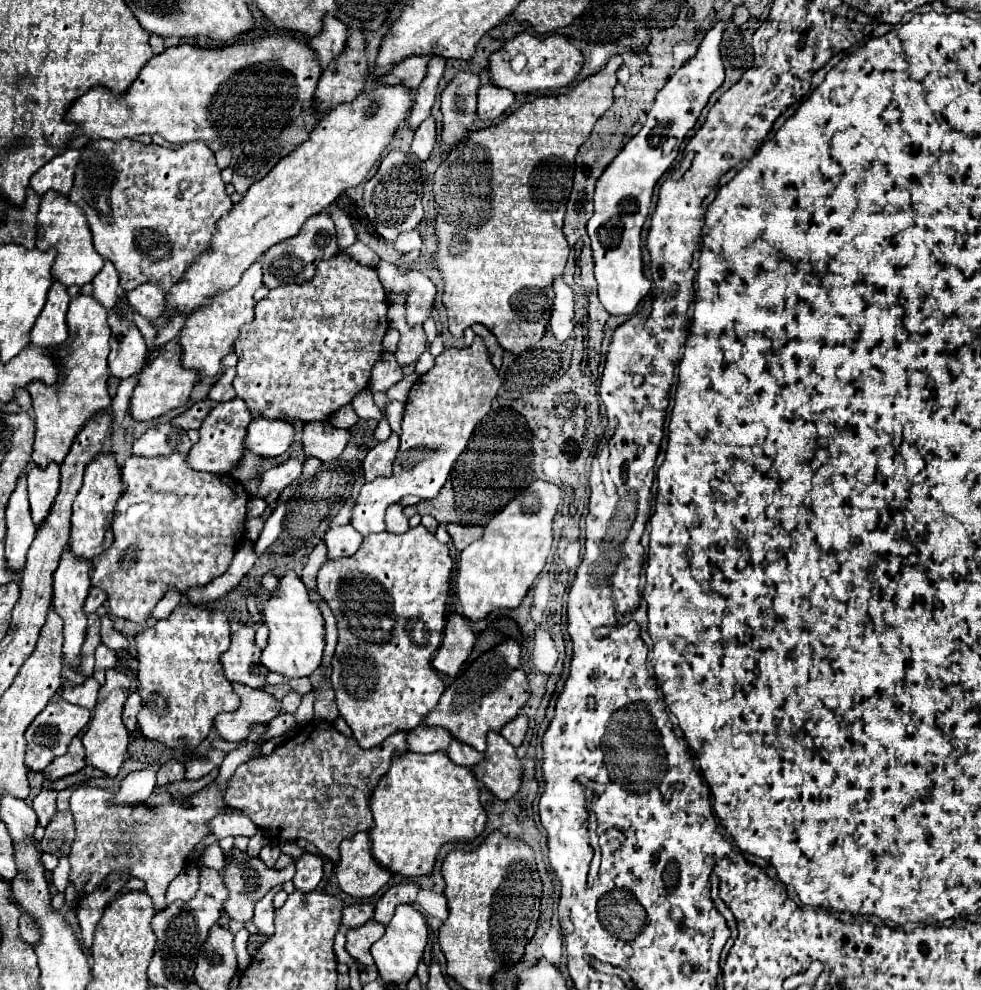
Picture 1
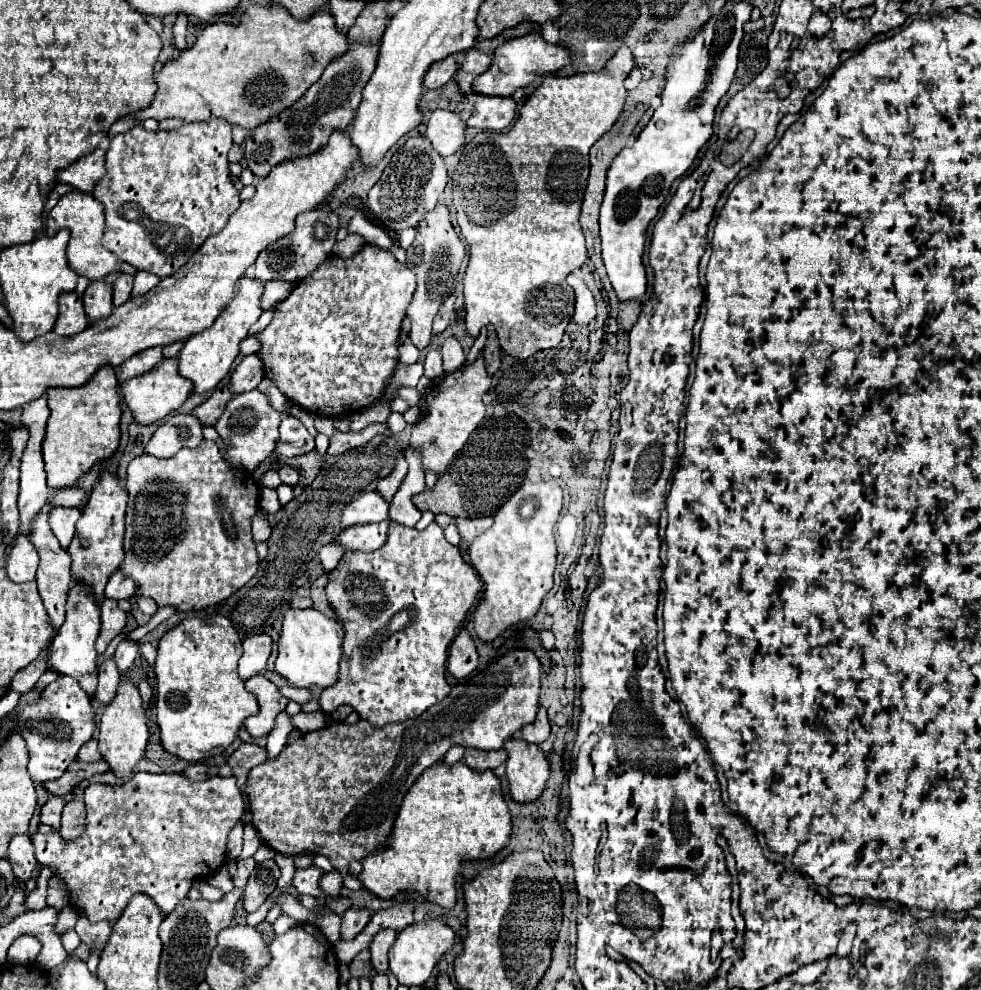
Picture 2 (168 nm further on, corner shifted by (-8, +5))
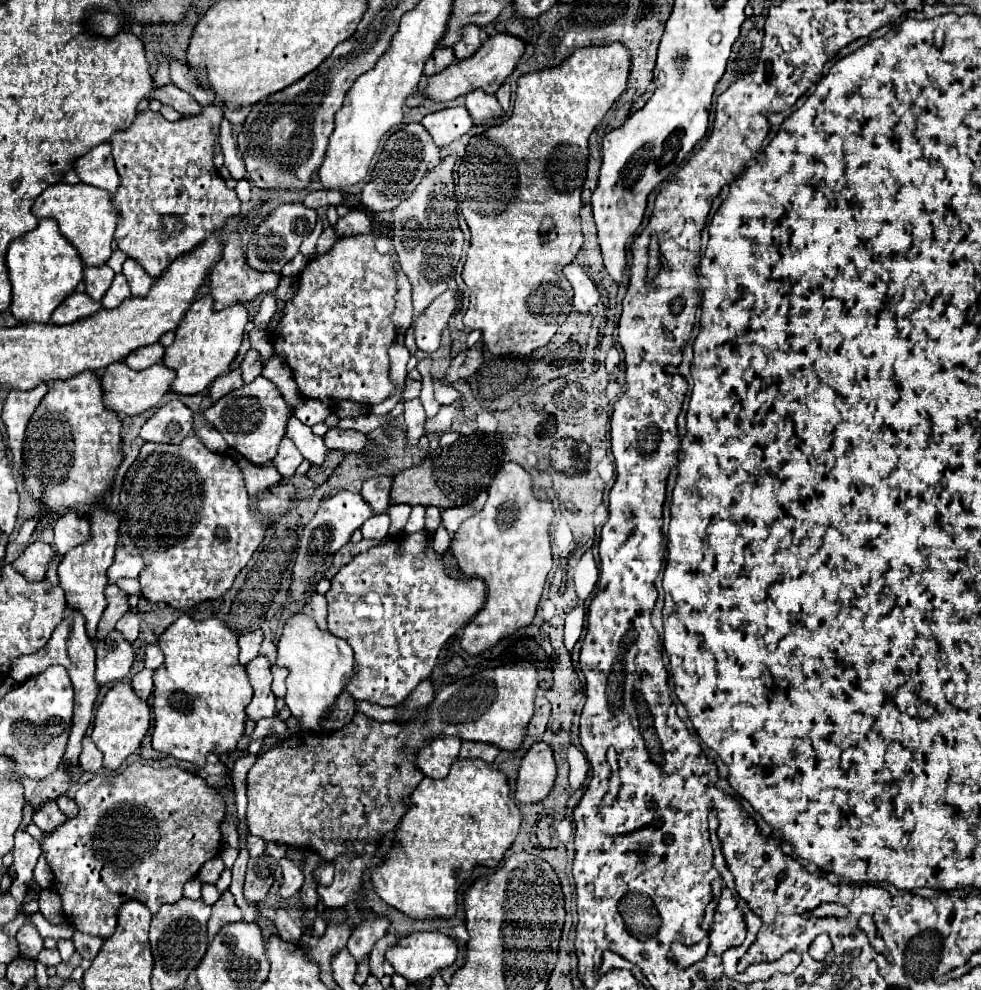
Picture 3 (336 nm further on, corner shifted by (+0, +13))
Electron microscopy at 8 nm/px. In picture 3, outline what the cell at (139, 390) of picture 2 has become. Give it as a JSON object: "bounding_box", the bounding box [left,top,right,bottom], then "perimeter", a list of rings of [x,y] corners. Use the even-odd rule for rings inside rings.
{"bounding_box":[102,363,176,415],"perimeter":[[[124,363],[108,365],[106,373],[102,375],[104,403],[108,405],[108,409],[112,409],[116,413],[142,415],[144,411],[148,411],[148,409],[152,409],[152,407],[156,407],[160,403],[160,399],[170,391],[170,385],[172,385],[174,377],[176,377],[176,371],[168,369],[162,363],[152,365],[150,369],[144,369],[144,371],[132,371]]]}

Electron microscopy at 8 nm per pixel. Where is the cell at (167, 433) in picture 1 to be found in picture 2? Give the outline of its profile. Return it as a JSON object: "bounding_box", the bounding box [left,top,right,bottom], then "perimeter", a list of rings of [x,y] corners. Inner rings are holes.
{"bounding_box":[146,413,202,457],"perimeter":[[[178,413],[156,429],[146,445],[146,453],[154,457],[172,457],[182,447],[200,445],[202,439],[202,423],[192,413]]]}

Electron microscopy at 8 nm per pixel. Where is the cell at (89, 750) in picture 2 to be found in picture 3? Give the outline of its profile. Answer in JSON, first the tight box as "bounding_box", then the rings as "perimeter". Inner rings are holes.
{"bounding_box":[80,735,102,771],"perimeter":[[[86,735],[82,741],[82,753],[80,753],[80,767],[84,771],[98,771],[102,767],[102,753],[94,745],[94,741]]]}

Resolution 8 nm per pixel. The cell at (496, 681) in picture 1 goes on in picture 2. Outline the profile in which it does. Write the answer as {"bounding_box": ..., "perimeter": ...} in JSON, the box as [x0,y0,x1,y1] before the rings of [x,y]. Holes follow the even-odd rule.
{"bounding_box":[248,649,542,891],"perimeter":[[[518,649],[490,665],[484,673],[452,687],[446,699],[442,699],[438,705],[432,705],[416,719],[390,723],[380,729],[360,719],[354,725],[334,723],[324,729],[304,733],[298,741],[286,745],[276,759],[266,761],[250,771],[248,799],[254,813],[252,825],[260,833],[262,841],[282,855],[294,857],[312,853],[328,857],[330,863],[342,873],[344,885],[352,891],[360,889],[362,883],[346,873],[348,863],[352,859],[364,859],[388,843],[402,799],[416,783],[420,773],[438,763],[452,745],[480,751],[502,749],[510,737],[536,719],[540,679],[542,667],[536,655],[532,651]]]}

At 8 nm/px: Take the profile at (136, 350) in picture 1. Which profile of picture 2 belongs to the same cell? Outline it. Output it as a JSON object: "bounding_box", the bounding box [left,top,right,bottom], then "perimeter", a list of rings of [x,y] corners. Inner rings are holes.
{"bounding_box":[118,347,164,381],"perimeter":[[[162,347],[146,349],[144,353],[138,353],[136,357],[130,357],[130,359],[120,367],[118,381],[126,381],[126,379],[132,379],[132,377],[144,375],[144,373],[148,373],[150,369],[154,369],[162,359],[164,359]]]}

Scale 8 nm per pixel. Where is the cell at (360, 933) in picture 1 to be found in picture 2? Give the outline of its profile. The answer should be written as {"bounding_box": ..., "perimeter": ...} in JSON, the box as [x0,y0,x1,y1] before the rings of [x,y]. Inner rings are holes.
{"bounding_box":[370,929,396,973],"perimeter":[[[382,929],[372,945],[370,945],[370,953],[372,953],[372,967],[376,969],[376,973],[388,973],[388,951],[396,941],[396,931],[392,929]]]}

